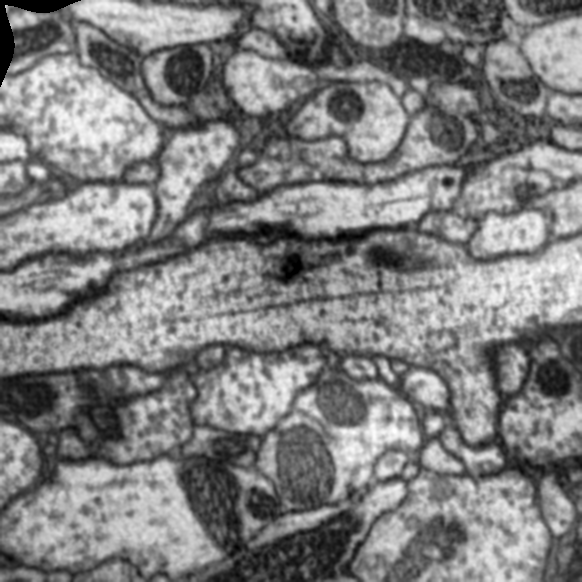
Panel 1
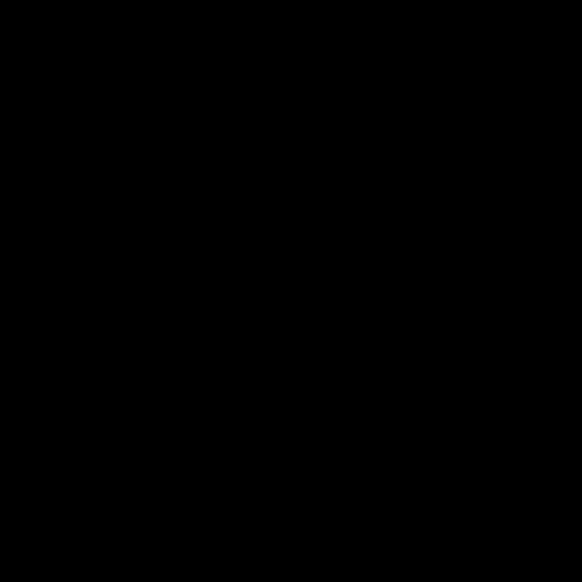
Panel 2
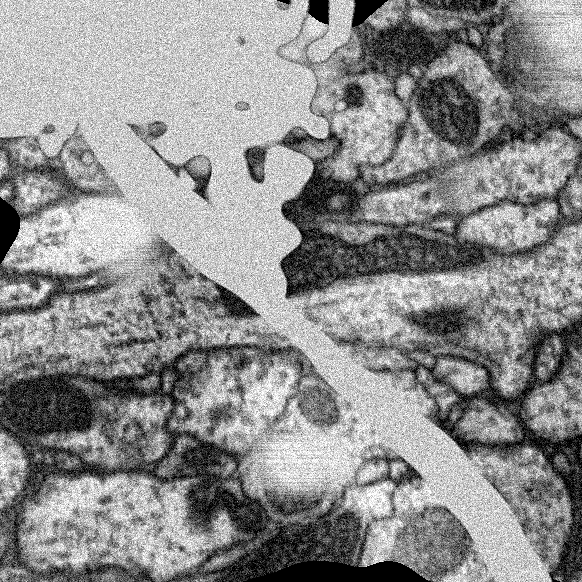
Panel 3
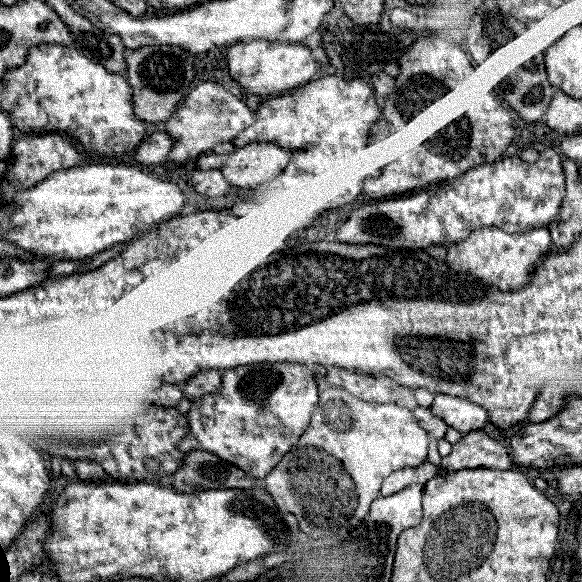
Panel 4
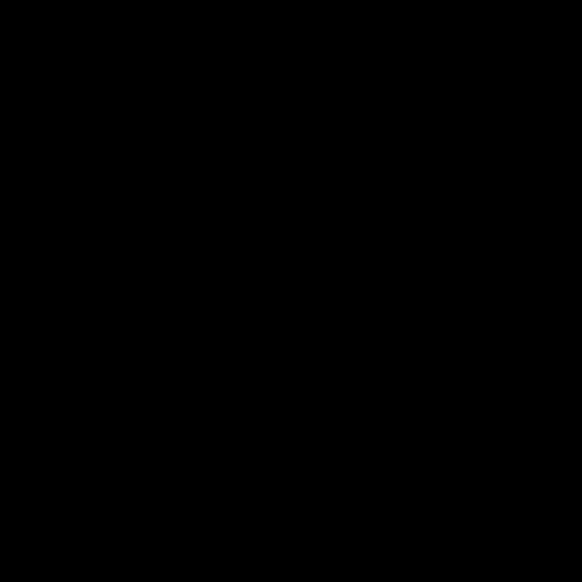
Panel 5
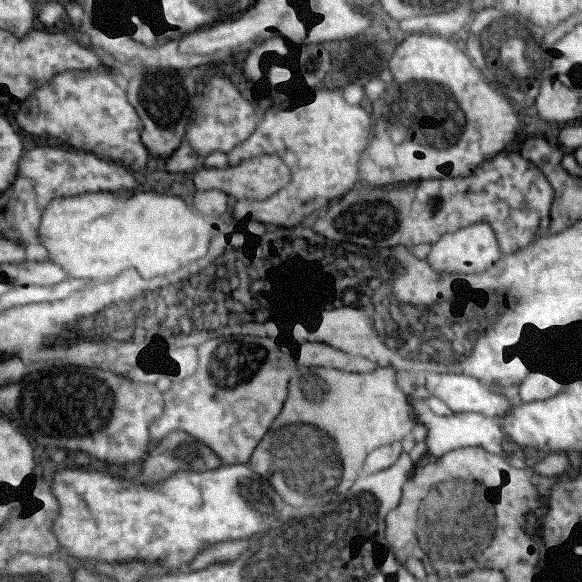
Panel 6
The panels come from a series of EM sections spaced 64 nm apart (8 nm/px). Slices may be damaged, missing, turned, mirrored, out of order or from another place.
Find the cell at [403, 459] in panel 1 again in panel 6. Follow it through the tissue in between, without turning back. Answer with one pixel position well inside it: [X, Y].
[383, 458]

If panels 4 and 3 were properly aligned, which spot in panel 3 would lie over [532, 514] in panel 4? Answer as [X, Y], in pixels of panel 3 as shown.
[548, 491]

